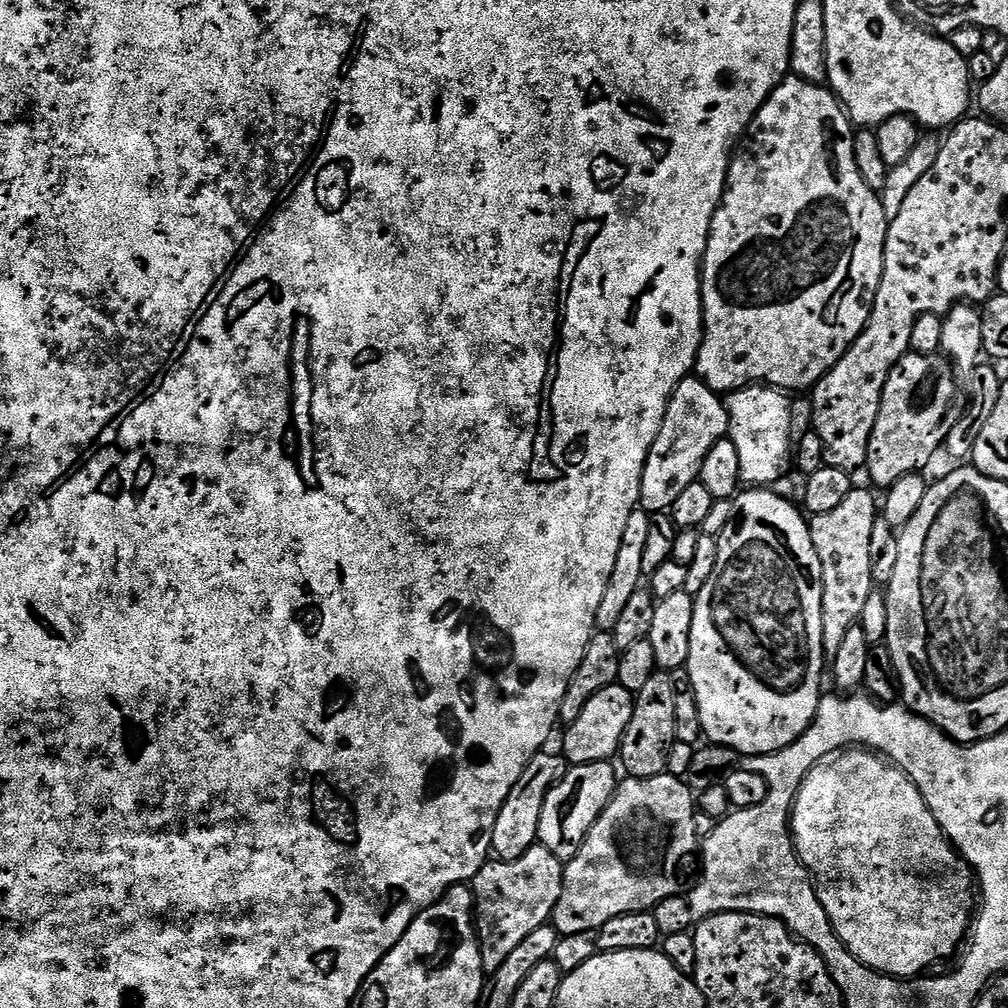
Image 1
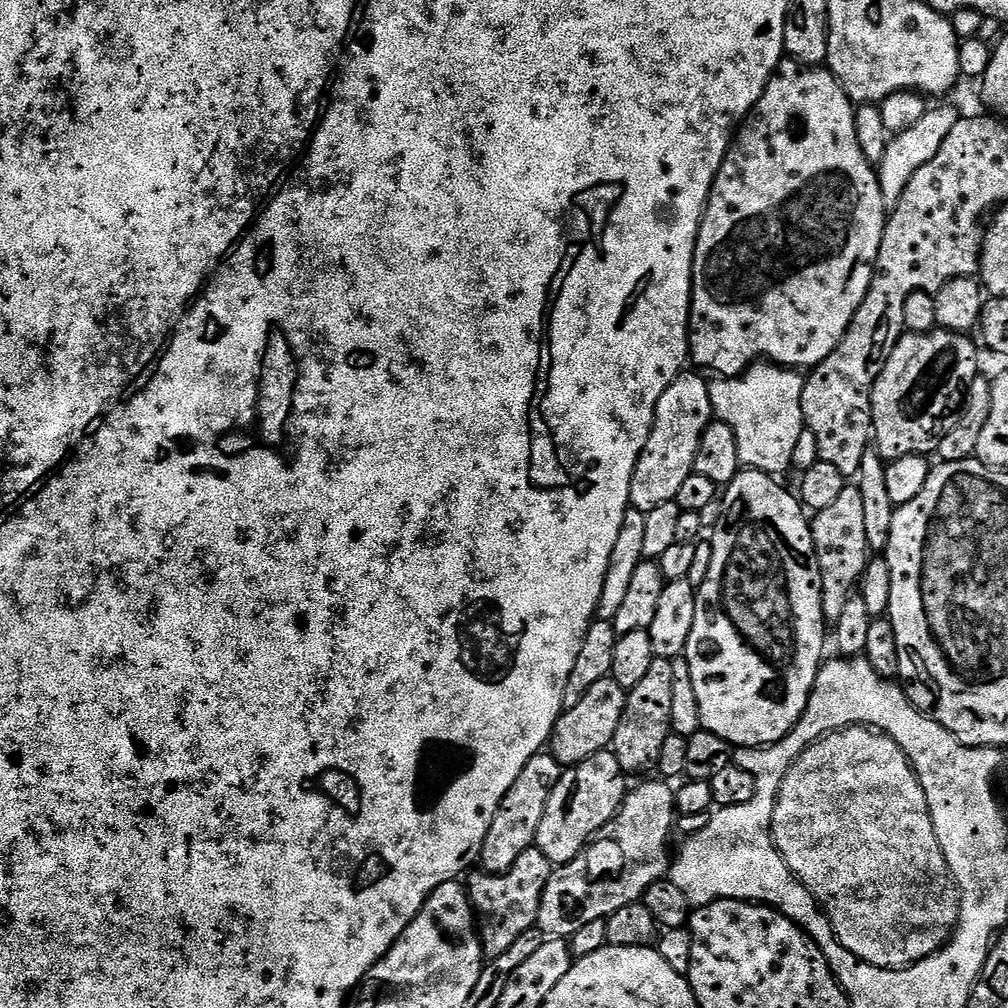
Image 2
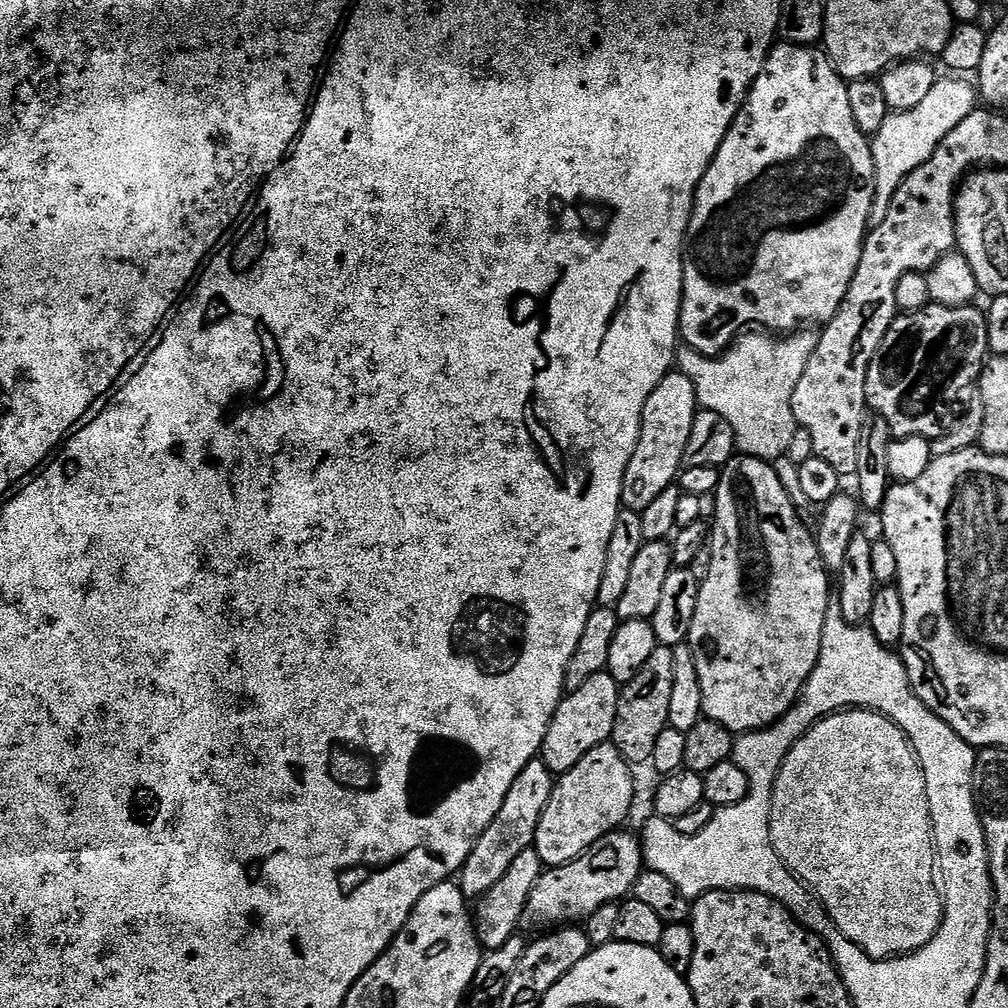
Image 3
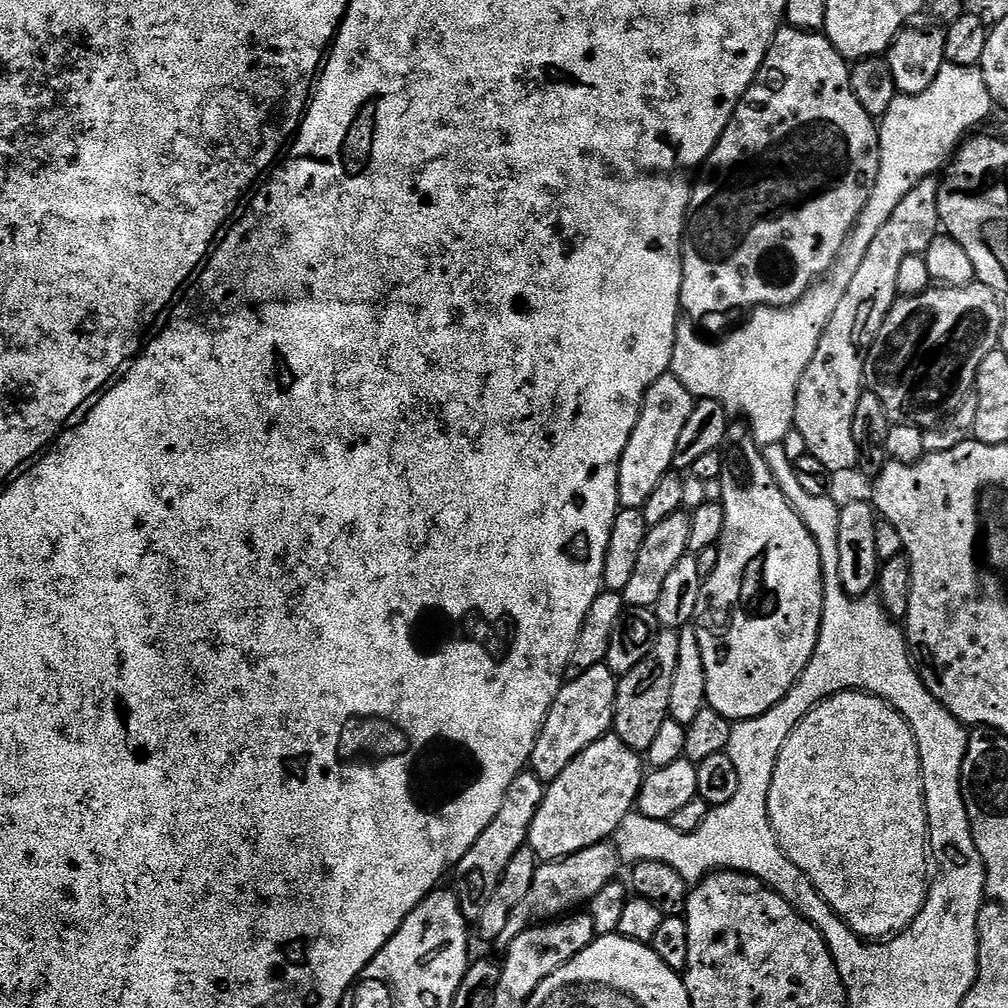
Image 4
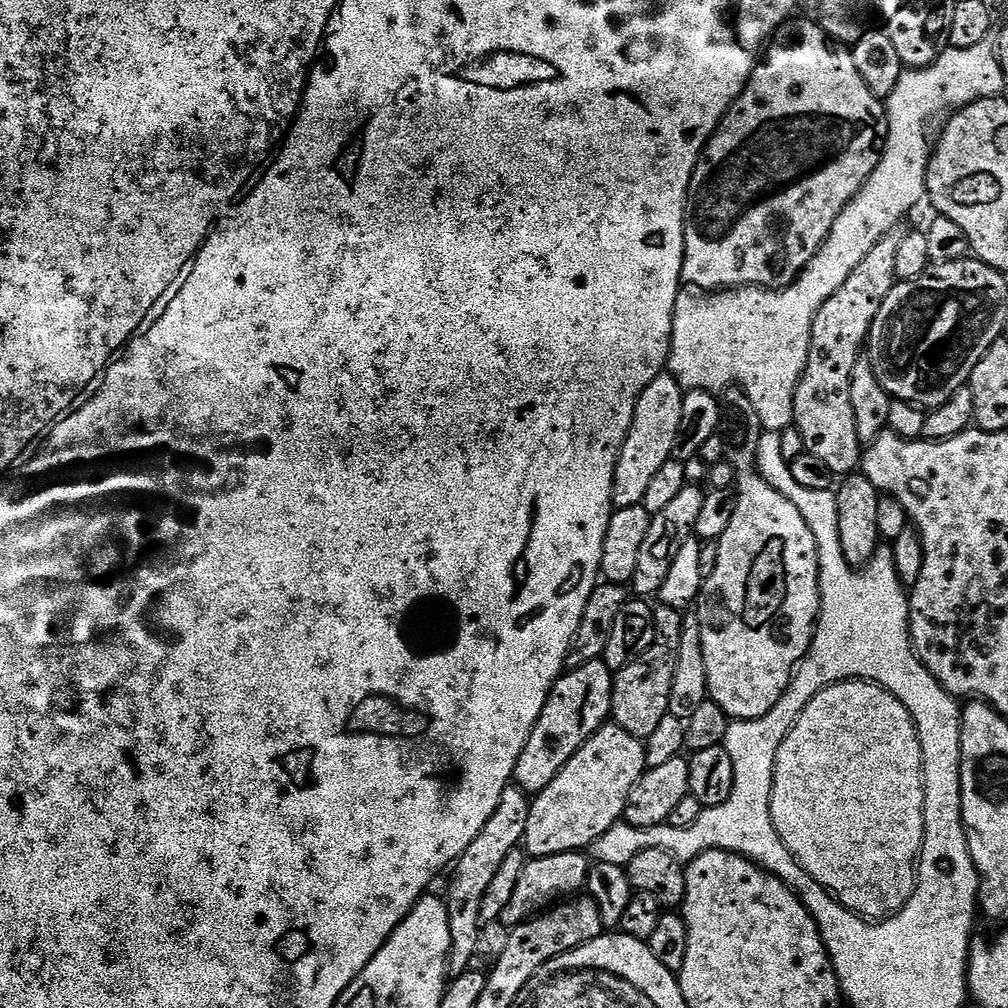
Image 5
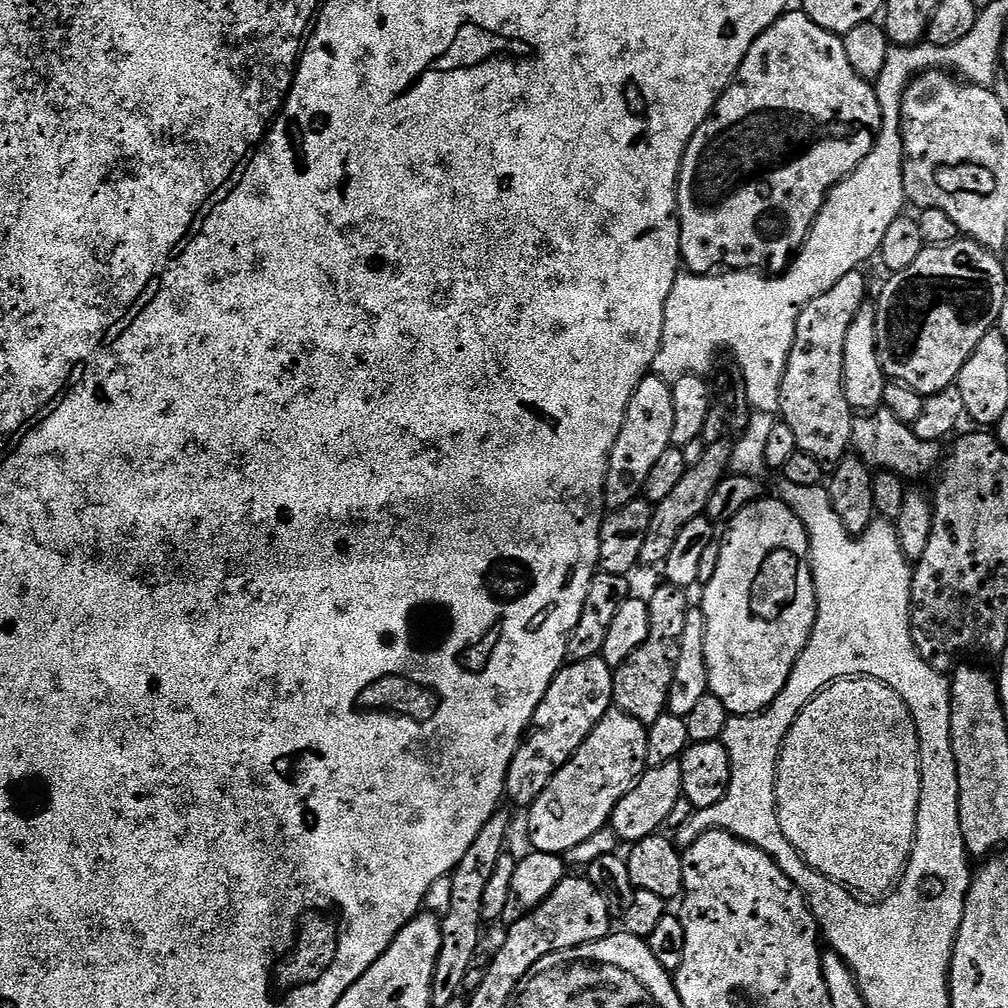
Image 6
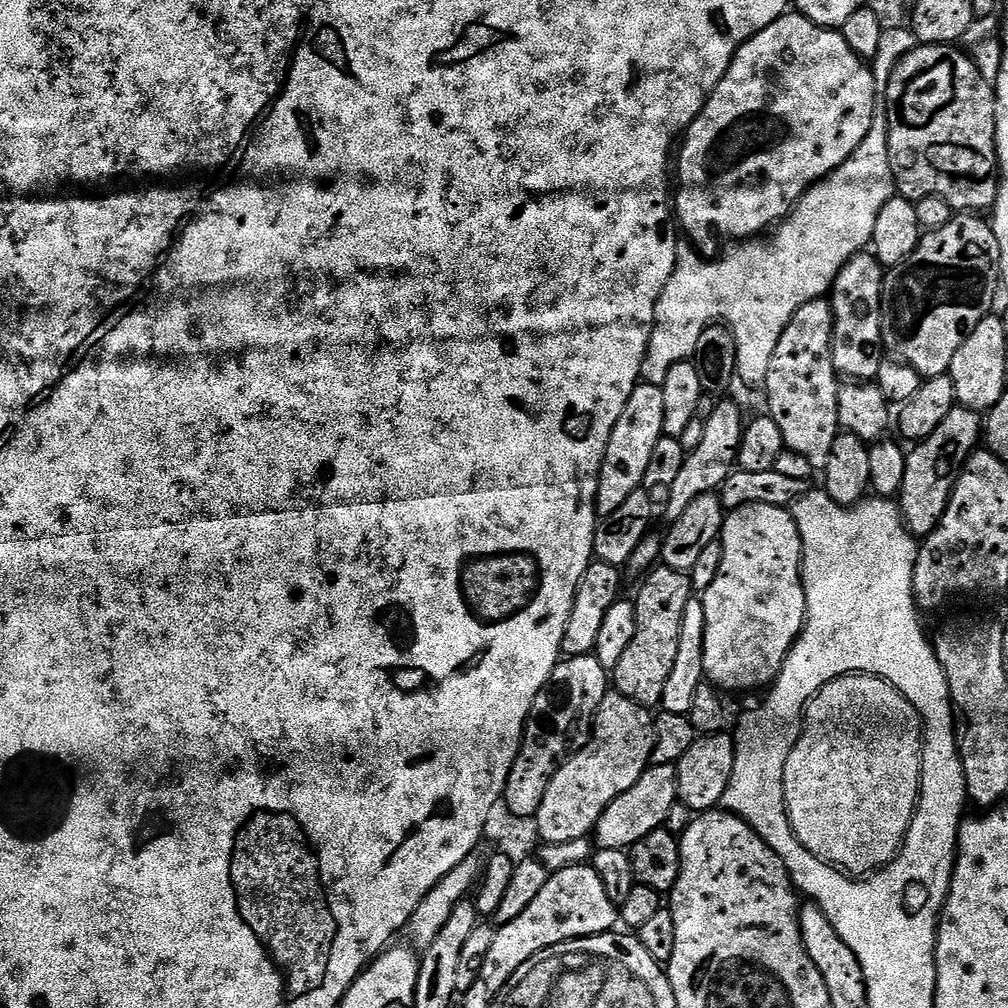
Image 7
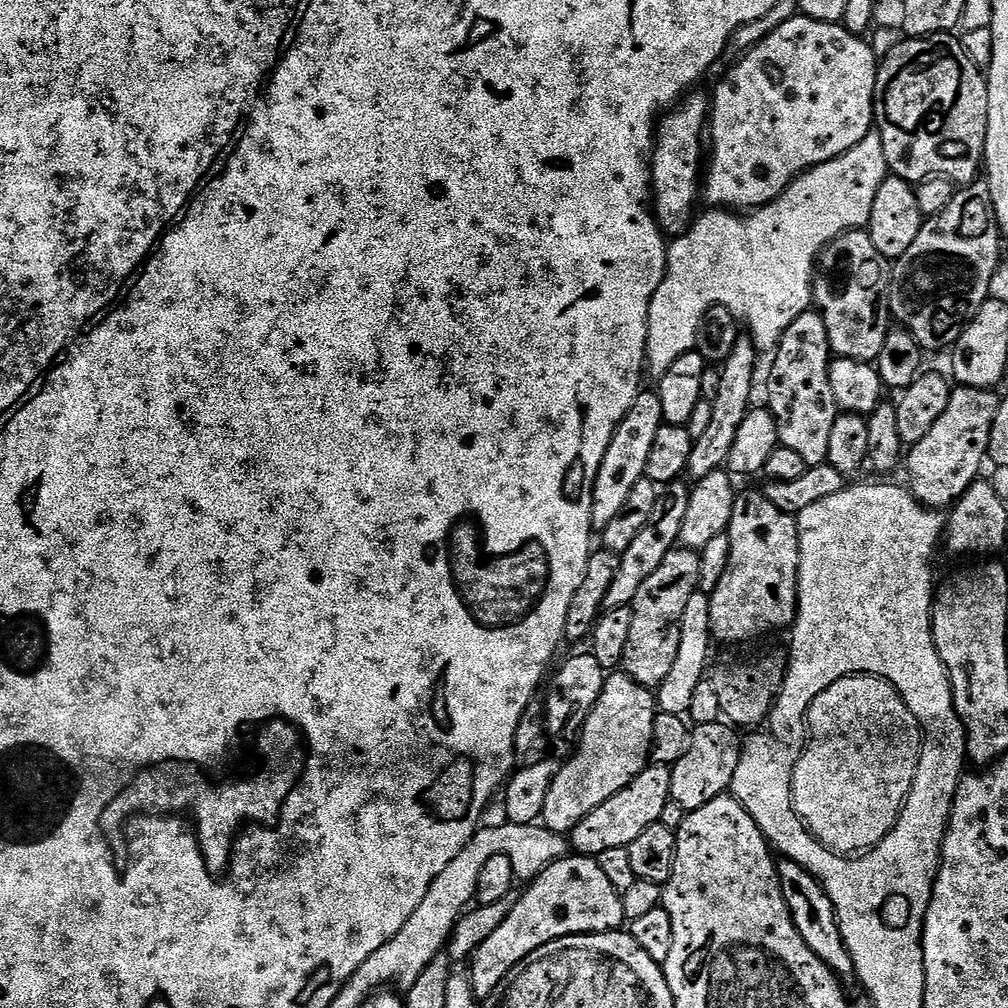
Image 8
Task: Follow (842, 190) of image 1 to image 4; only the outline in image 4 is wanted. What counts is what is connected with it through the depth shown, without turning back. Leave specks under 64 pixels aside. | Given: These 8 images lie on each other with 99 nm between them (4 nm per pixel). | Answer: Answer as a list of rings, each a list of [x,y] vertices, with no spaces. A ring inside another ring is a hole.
[[[791,26],[780,27],[758,70],[756,81],[750,85],[744,97],[738,102],[722,138],[718,138],[714,150],[704,161],[695,177],[692,197],[688,203],[688,219],[682,237],[684,261],[682,262],[680,306],[683,315],[701,333],[720,332],[716,334],[724,334],[741,317],[757,308],[788,308],[791,304],[797,304],[817,280],[828,275],[828,271],[840,257],[840,251],[843,250],[848,235],[858,222],[858,218],[874,190],[879,173],[880,130],[873,116],[866,114],[866,110],[862,110],[862,102],[858,102],[858,98],[854,98],[849,61],[845,60],[843,54],[828,41],[827,36],[820,32],[807,32]]]

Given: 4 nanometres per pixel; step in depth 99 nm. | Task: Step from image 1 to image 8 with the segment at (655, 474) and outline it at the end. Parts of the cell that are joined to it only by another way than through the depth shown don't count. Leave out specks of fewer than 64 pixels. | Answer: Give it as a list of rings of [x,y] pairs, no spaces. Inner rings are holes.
[[[641,390],[634,398],[634,406],[630,406],[626,418],[622,418],[622,422],[606,450],[606,458],[602,458],[602,466],[592,484],[593,529],[603,530],[606,526],[610,526],[610,522],[614,522],[614,518],[618,518],[618,510],[622,510],[622,506],[626,506],[626,498],[630,498],[630,490],[634,490],[634,485],[639,480],[645,479],[646,458],[650,458],[650,446],[654,446],[654,434],[658,434],[660,425],[663,423],[662,402],[658,398],[658,394],[655,390],[649,390],[649,392]]]

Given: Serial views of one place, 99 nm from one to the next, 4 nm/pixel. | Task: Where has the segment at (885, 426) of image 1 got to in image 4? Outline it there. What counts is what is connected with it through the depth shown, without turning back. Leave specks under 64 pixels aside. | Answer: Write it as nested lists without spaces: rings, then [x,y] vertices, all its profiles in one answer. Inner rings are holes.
[[[979,282],[964,288],[929,286],[922,294],[897,299],[864,361],[865,385],[882,402],[892,424],[912,424],[921,430],[934,428],[953,416],[958,406],[969,399],[976,386],[978,366],[982,366],[986,354],[997,351],[1000,342],[1000,305],[998,293]]]

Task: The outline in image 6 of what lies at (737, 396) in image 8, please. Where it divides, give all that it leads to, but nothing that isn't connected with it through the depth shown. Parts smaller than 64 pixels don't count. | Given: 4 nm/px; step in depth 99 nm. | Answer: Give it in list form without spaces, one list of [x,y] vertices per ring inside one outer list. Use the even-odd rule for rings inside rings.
[[[721,438],[718,442],[707,445],[700,462],[688,465],[686,474],[682,474],[682,482],[678,482],[678,487],[667,498],[662,498],[660,504],[653,507],[650,530],[646,530],[646,542],[642,542],[641,565],[663,565],[670,550],[674,550],[674,542],[678,542],[678,534],[682,534],[682,526],[707,513],[710,494],[714,494],[718,482],[722,482],[724,477],[729,475],[728,463],[731,457],[732,444],[727,439]]]

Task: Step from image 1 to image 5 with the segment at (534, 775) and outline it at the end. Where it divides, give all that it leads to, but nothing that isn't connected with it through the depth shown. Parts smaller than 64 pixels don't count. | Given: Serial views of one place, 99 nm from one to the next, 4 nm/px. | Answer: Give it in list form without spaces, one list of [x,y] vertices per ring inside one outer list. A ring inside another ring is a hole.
[[[515,786],[502,790],[502,798],[498,798],[498,806],[494,806],[494,814],[490,814],[490,822],[482,826],[478,838],[474,838],[474,842],[466,846],[466,850],[451,869],[452,881],[449,879],[446,884],[446,903],[452,943],[448,955],[448,971],[452,976],[461,976],[463,972],[473,967],[472,959],[480,948],[482,898],[486,898],[486,890],[494,874],[498,874],[498,866],[502,866],[502,858],[506,858],[506,854],[515,852],[521,847],[531,809],[532,800],[529,793]]]

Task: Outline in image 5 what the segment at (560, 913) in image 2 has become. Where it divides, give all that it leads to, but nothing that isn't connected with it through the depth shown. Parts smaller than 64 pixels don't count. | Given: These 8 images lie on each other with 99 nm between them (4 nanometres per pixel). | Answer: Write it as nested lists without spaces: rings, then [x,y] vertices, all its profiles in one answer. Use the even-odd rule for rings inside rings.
[[[583,851],[529,859],[518,877],[518,886],[514,886],[514,894],[511,895],[506,910],[502,910],[499,923],[505,924],[505,929],[514,929],[524,921],[531,920],[532,917],[553,907],[557,902],[583,893],[588,882],[589,867],[589,857]]]

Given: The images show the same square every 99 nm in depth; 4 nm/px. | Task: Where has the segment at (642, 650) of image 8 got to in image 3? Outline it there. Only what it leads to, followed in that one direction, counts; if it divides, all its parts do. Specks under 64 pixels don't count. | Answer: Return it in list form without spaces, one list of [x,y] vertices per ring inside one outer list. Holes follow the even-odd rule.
[[[657,646],[654,654],[634,674],[629,684],[623,685],[618,698],[618,714],[614,718],[611,744],[633,766],[647,765],[654,754],[658,734],[669,727],[670,693],[674,690],[674,651]]]

